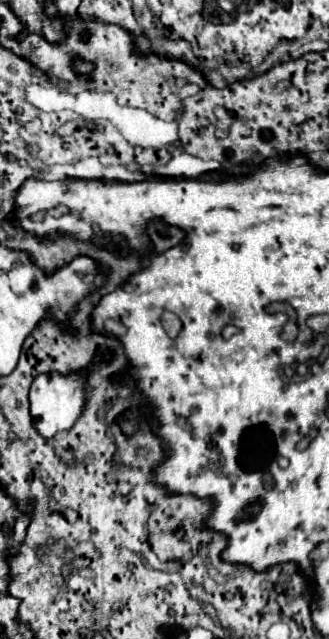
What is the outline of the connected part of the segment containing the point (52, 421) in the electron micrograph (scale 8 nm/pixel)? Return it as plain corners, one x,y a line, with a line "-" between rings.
80,369
80,371
70,371
66,375
40,374
34,379
29,391
30,413
33,425
36,425
42,437
54,437
60,431
68,431
78,421
90,397
88,375
90,375
88,369

